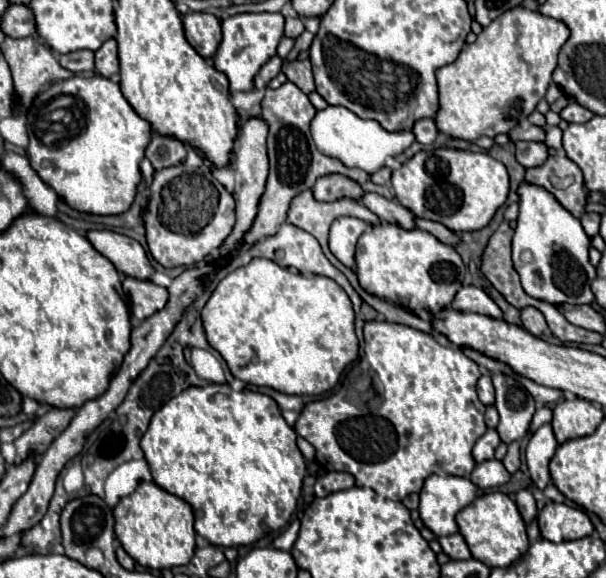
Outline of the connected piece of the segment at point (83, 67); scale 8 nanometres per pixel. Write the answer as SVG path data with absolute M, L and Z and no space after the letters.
M73 51L59 55L61 67L73 71L73 73L91 73L93 67L93 53L91 51Z

